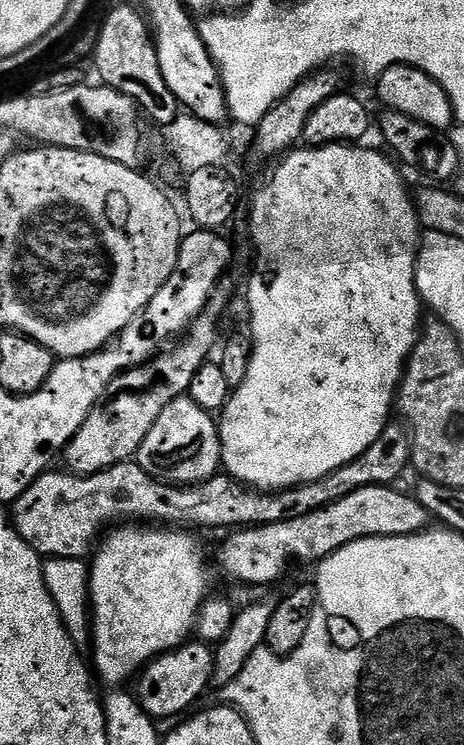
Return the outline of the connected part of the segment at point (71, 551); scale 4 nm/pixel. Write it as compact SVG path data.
M390 422L384 427L378 442L366 446L354 462L314 482L279 488L277 492L261 492L227 474L211 476L202 484L165 484L146 474L146 470L132 460L124 460L89 476L75 476L67 470L49 470L43 472L10 505L10 519L16 533L42 558L82 560L97 547L105 530L125 522L147 522L152 526L171 526L176 530L236 530L302 518L346 498L346 494L354 494L354 490L362 490L366 486L395 485L396 479L404 471L409 471L411 458L412 442L407 427L400 422Z

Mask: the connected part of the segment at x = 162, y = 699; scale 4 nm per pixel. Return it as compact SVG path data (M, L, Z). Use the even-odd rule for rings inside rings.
M185 642L156 657L139 673L135 681L134 695L140 703L140 709L156 722L168 720L171 716L183 717L189 711L187 708L212 684L212 654L213 649L203 642Z

